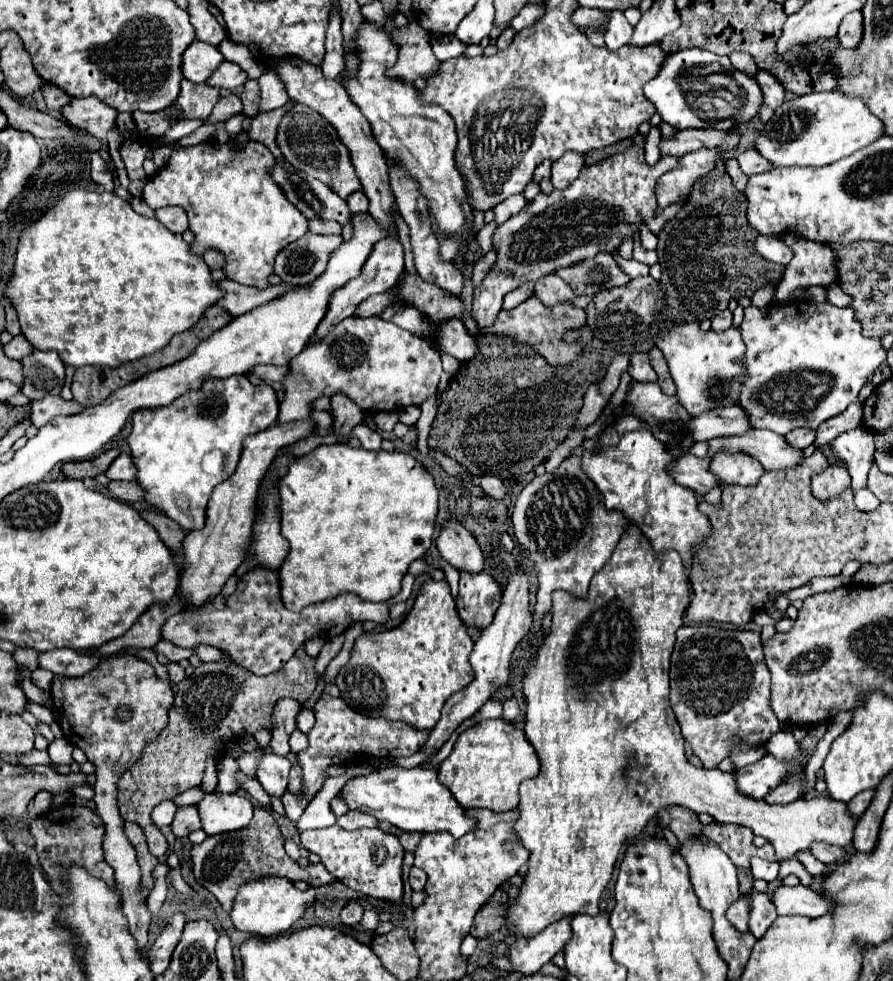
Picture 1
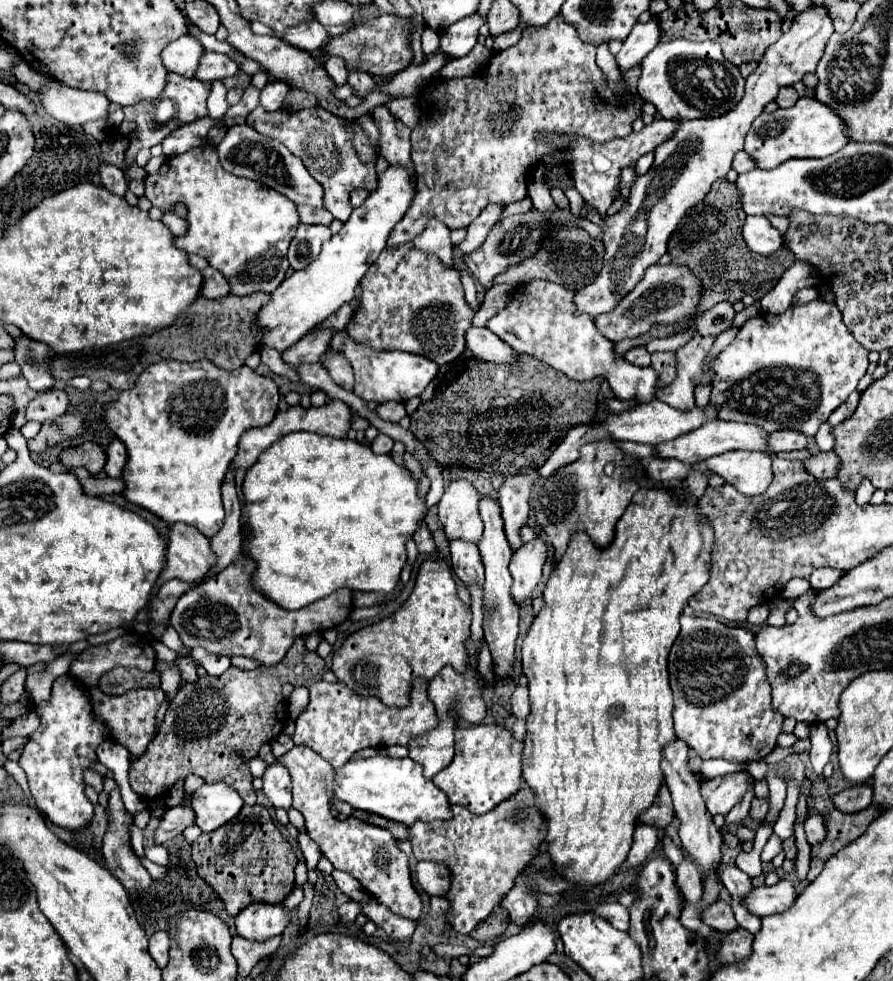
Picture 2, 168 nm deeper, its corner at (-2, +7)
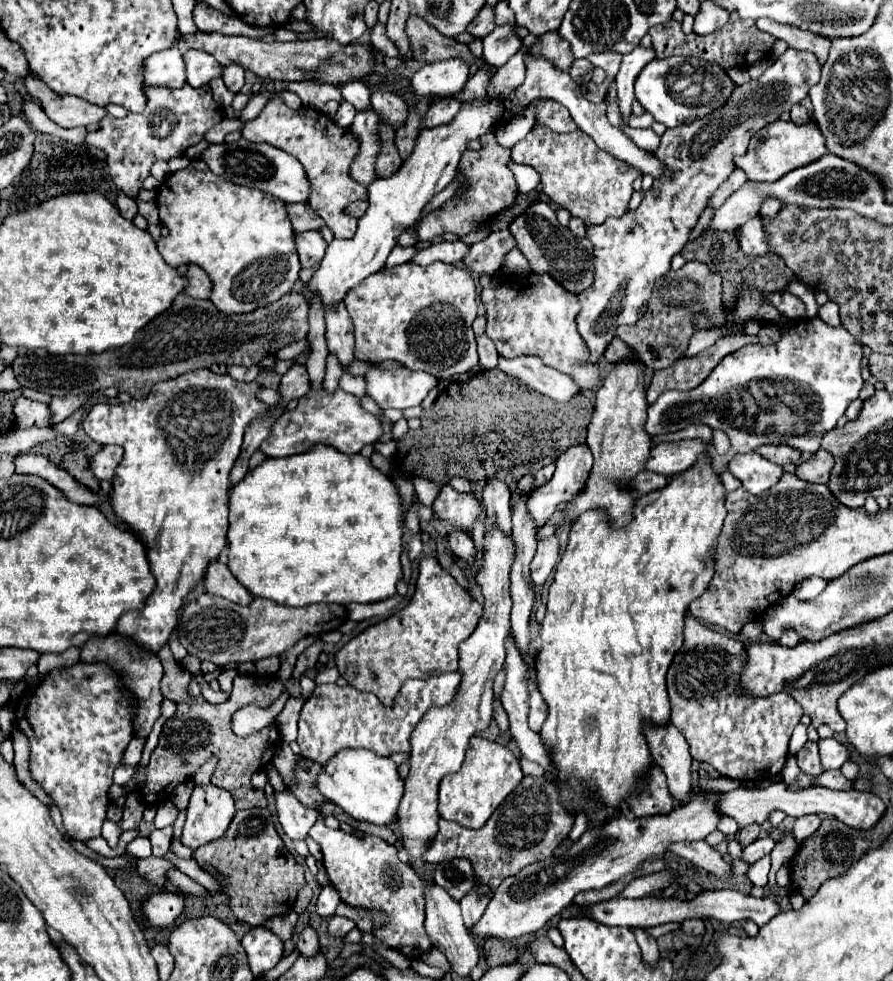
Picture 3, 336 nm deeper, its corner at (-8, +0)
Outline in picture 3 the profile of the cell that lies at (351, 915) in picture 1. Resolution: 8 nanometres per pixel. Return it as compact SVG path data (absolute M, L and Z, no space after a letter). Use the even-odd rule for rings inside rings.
M335 915L335 917L329 919L329 933L333 937L345 937L353 927L355 927L355 923L351 919L347 919L347 917L337 917Z

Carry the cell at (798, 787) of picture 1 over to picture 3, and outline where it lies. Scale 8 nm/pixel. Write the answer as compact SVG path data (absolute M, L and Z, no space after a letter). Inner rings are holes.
M751 823L749 827L743 827L743 829L741 829L739 841L741 841L743 845L749 845L751 841L755 841L755 839L757 839L759 831L761 831L761 825L757 825L757 823Z

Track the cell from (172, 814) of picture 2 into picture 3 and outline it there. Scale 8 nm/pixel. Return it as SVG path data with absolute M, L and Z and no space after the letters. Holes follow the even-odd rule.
M165 827L165 829L155 829L149 835L149 841L153 845L153 855L155 857L163 857L169 851L169 843L173 839L173 827Z

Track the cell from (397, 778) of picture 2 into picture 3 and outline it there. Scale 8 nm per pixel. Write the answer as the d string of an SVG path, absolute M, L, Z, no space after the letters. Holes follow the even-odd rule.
M345 749L323 765L323 773L315 781L317 789L353 819L389 827L397 821L397 807L403 797L405 781L399 777L399 767L389 759L367 749Z

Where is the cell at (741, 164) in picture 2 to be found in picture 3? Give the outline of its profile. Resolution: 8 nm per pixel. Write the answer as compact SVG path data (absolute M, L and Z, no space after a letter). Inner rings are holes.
M735 169L731 175L729 175L729 179L715 191L715 195L711 197L711 207L719 207L719 205L723 205L725 203L725 199L731 195L731 193L735 193L743 183L745 183L747 179L745 179L745 171L741 171L741 169Z

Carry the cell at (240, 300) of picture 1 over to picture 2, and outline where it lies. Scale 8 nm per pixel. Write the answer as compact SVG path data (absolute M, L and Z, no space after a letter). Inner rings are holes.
M207 266L201 270L201 274L203 274L203 286L201 286L199 294L203 298L227 296L227 280L223 280L223 276L215 268Z

